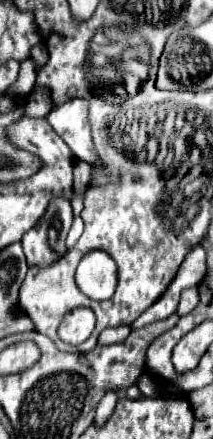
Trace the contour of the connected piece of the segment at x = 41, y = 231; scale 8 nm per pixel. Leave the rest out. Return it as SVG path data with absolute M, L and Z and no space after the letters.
M65 199L49 203L41 221L21 239L31 267L49 267L67 253L65 237L73 223L71 203Z

